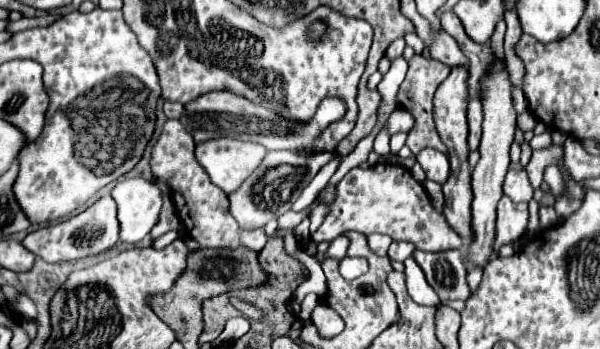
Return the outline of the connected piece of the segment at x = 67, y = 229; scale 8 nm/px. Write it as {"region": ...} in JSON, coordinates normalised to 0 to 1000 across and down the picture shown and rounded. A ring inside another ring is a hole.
{"region":[[[183,559],[167,564],[153,593],[137,605],[127,622],[117,622],[113,633],[103,633],[87,650],[73,650],[63,662],[53,662],[43,673],[37,702],[47,708],[57,731],[70,736],[80,754],[103,754],[103,748],[123,748],[147,731],[163,731],[187,708],[197,691],[197,628],[193,628],[193,582]]]}

